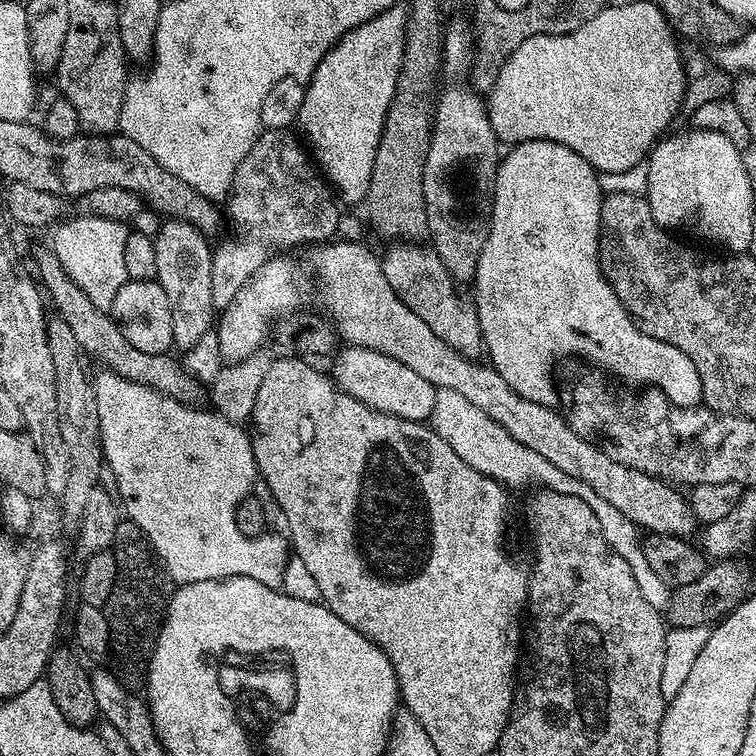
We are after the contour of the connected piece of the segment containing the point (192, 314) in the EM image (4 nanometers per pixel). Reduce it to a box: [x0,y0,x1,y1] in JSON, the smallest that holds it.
[155,220,214,350]

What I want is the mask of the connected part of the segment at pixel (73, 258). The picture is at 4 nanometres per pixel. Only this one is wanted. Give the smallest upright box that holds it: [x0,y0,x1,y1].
[51,214,129,309]

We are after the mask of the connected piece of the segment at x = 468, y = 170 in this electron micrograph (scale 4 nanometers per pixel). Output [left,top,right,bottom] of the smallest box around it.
[422,87,502,282]

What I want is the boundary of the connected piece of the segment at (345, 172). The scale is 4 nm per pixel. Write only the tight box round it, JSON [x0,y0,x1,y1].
[298,2,408,203]

